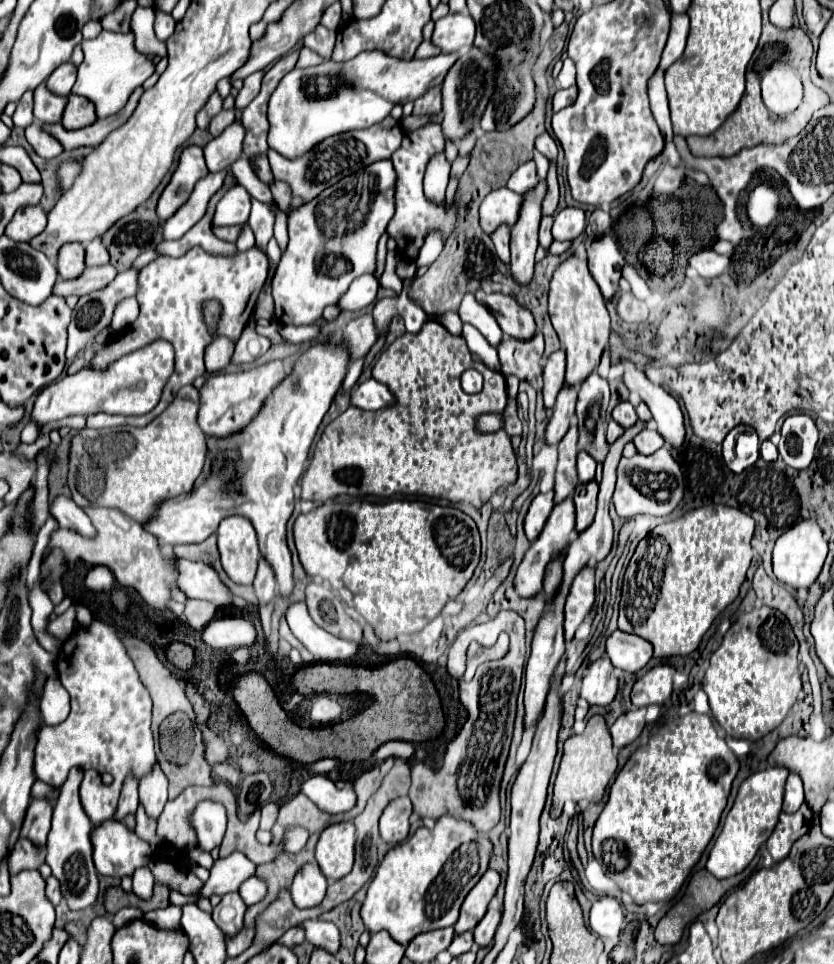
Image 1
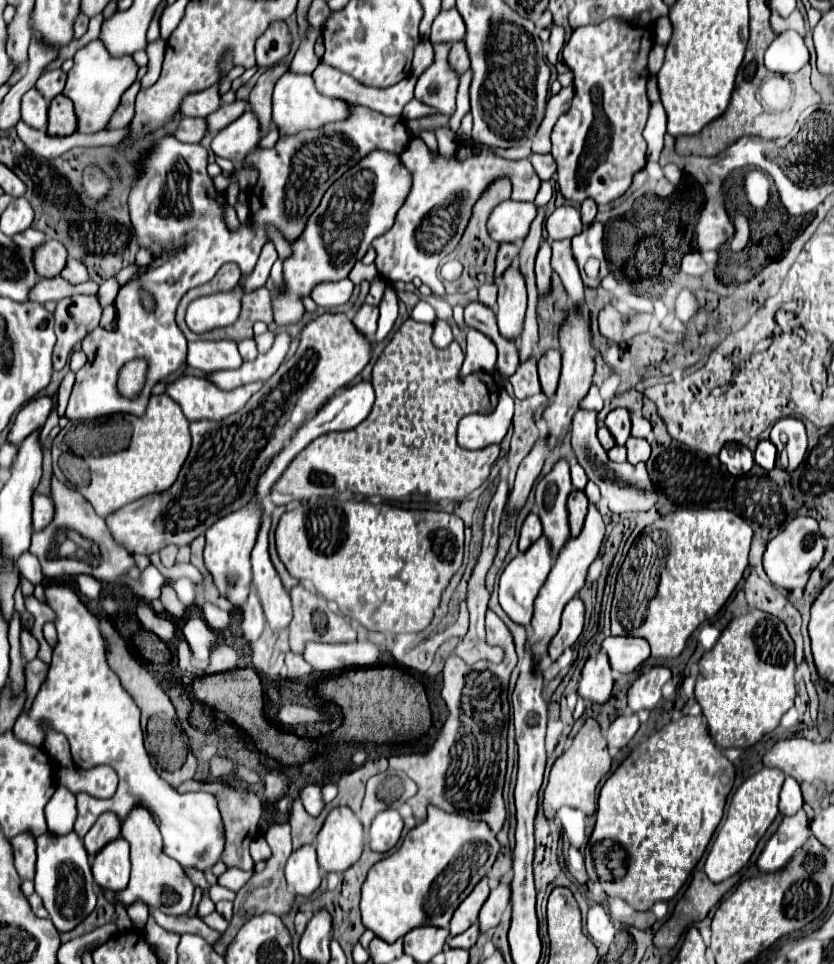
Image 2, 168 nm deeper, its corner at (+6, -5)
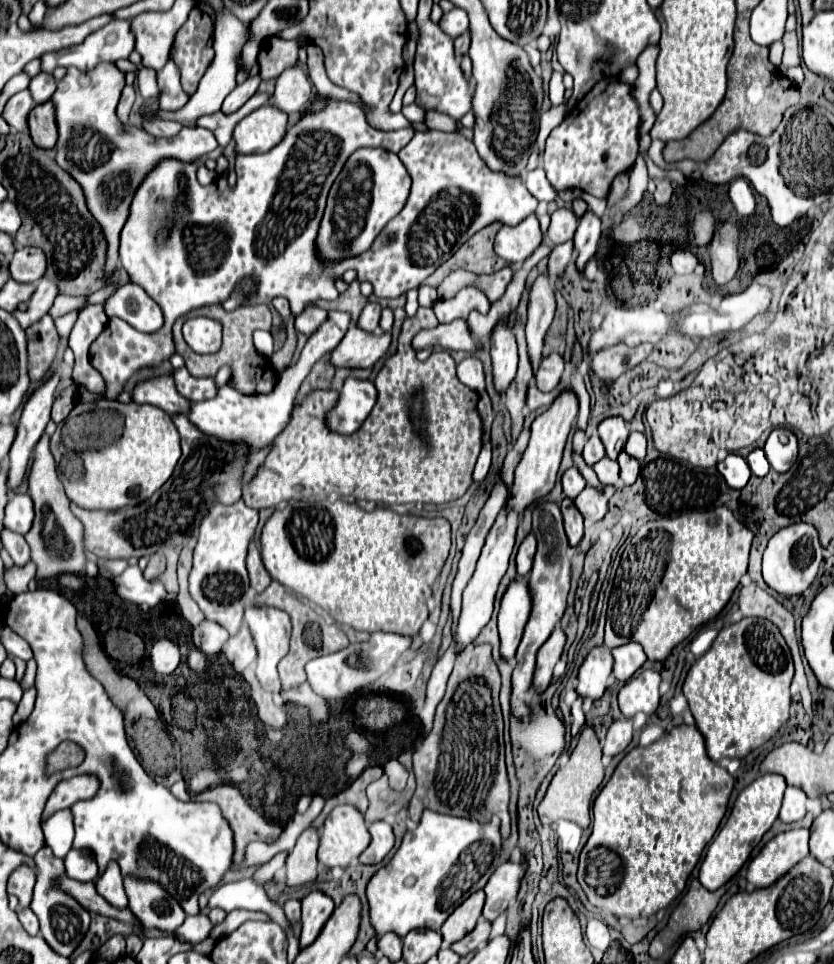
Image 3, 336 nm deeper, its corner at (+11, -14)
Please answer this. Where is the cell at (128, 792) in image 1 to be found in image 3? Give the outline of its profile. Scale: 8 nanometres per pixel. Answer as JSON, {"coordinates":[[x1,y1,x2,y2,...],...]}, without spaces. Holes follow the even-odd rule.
{"coordinates":[[70,850,64,858,66,876,80,882,92,882,98,876,98,864,90,850]]}

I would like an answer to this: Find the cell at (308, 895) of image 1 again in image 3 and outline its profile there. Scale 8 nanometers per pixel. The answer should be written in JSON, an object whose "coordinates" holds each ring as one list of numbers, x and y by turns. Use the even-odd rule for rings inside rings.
{"coordinates":[[306,828,298,840,296,846,288,852,286,858,286,886,300,888,304,884,310,884,316,880,318,874,318,834,312,828]]}

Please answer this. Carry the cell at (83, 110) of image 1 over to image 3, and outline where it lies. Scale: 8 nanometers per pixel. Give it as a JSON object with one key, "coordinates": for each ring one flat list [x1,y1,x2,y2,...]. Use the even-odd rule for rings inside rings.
{"coordinates":[[52,102,38,104,28,114,30,136,40,148,54,148,58,142,58,128,56,128,56,110]]}

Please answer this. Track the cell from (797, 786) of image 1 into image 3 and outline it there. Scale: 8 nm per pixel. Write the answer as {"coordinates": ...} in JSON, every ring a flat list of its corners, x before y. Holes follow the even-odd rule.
{"coordinates":[[788,786,784,792,784,802,780,808,780,820,782,822,798,822,806,814,806,794,800,788]]}

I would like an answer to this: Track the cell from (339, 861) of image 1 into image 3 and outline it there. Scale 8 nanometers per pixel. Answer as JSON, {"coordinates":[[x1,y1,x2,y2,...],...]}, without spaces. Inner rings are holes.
{"coordinates":[[336,806,320,832,318,862,326,868,346,868,370,844,362,814,354,806]]}

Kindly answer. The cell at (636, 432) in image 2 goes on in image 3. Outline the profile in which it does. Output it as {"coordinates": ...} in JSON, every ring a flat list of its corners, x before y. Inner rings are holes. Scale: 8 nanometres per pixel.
{"coordinates":[[630,432,624,451,628,452,630,456,642,460,646,456,646,436,642,432]]}

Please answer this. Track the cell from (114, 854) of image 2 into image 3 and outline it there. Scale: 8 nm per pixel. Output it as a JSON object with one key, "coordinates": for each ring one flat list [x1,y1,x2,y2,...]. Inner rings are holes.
{"coordinates":[[110,862,106,866,106,870,94,880,96,890,102,898,106,898,112,906,116,908,126,908,126,894,124,894,124,886,122,886,122,872,120,866,116,862]]}

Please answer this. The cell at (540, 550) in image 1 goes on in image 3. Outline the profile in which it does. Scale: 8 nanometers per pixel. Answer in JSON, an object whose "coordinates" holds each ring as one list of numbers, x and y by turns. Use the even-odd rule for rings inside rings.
{"coordinates":[[512,580,500,600,498,612,498,632,502,642,500,652,510,662,514,660,530,612,532,612,532,590,528,582]]}

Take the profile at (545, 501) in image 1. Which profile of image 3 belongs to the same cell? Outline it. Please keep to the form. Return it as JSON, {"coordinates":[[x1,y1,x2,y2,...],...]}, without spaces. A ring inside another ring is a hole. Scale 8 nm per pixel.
{"coordinates":[[530,532,524,542,520,544,518,548,518,554,516,554,516,564,518,564,518,574,520,576,526,576,532,568,532,560,534,560,534,552,536,552,536,538,534,534]]}

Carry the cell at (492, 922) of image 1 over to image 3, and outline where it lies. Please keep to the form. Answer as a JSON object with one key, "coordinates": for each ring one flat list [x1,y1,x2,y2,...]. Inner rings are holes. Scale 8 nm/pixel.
{"coordinates":[[504,862,496,868,496,872,490,876,488,884,484,886,486,892,486,904,482,910,482,916,488,922,494,922,500,912,504,912,512,898,518,894,520,878,526,870,526,862]]}

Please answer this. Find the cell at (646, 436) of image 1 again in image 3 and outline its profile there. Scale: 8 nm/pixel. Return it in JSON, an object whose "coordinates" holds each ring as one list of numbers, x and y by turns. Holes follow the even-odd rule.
{"coordinates":[[620,452,618,464,620,464,620,482,624,486,634,484,636,478,638,478,638,474,640,474,640,462,636,458,628,456,626,452]]}

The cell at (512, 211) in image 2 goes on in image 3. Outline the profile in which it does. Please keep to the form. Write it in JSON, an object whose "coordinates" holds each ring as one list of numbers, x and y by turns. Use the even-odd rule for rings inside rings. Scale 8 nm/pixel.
{"coordinates":[[530,214,516,226,502,226,494,240,494,250,508,264,524,262,542,242,538,218]]}

